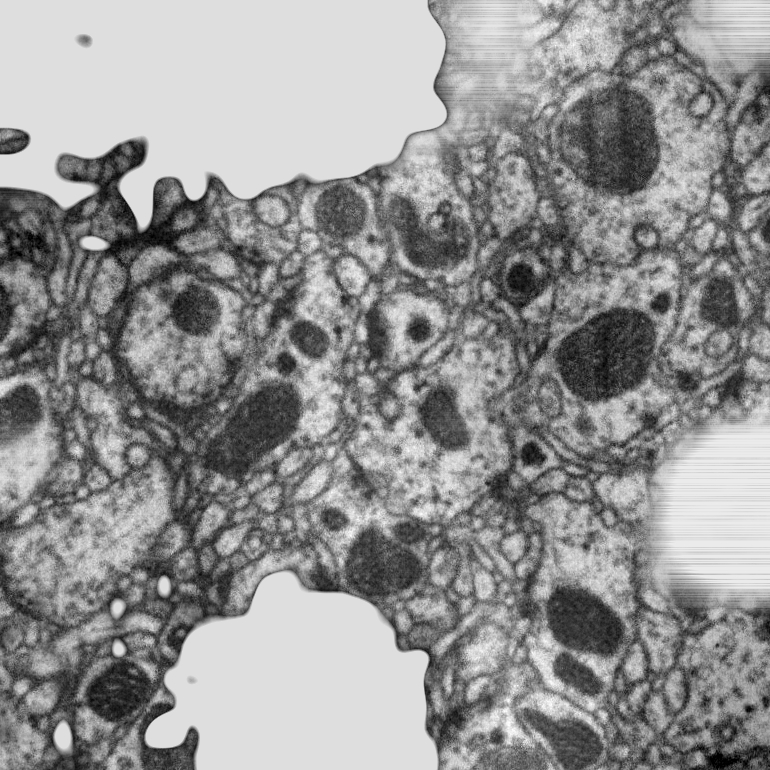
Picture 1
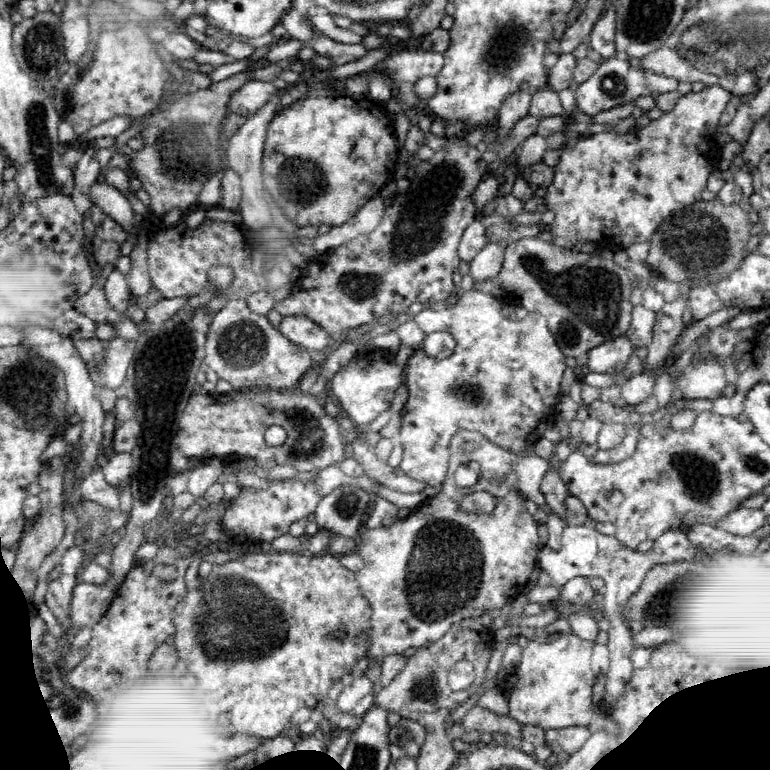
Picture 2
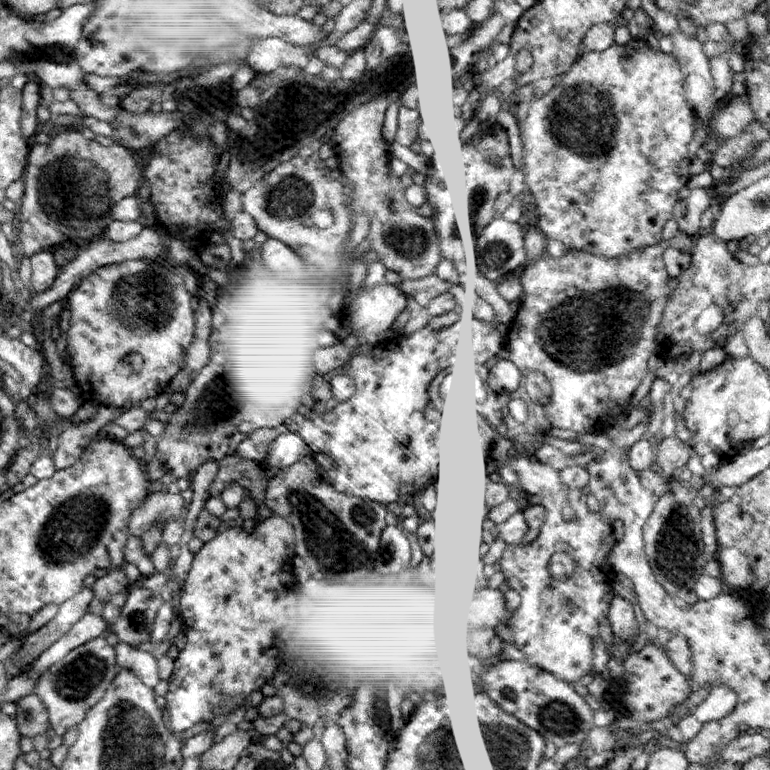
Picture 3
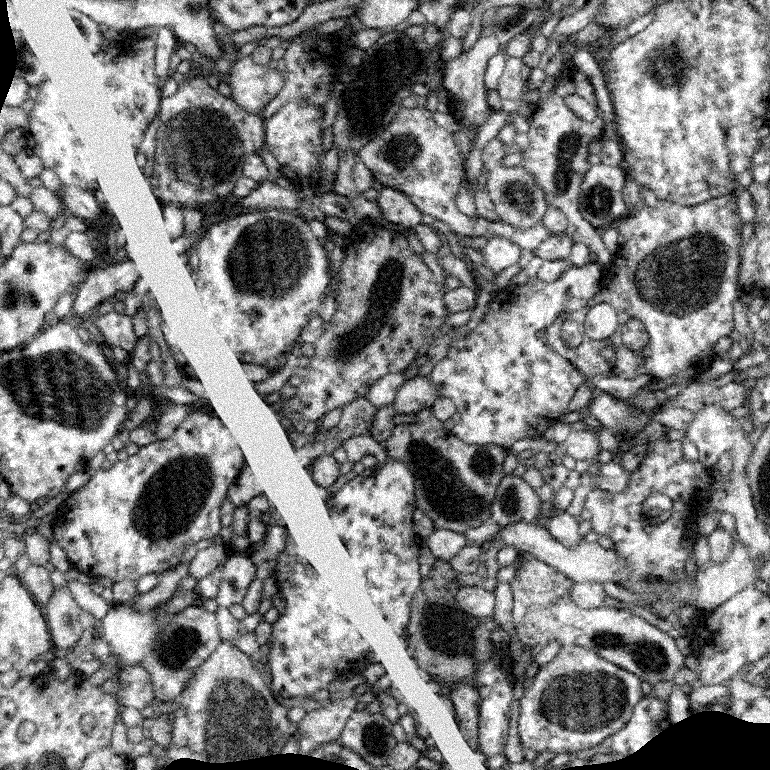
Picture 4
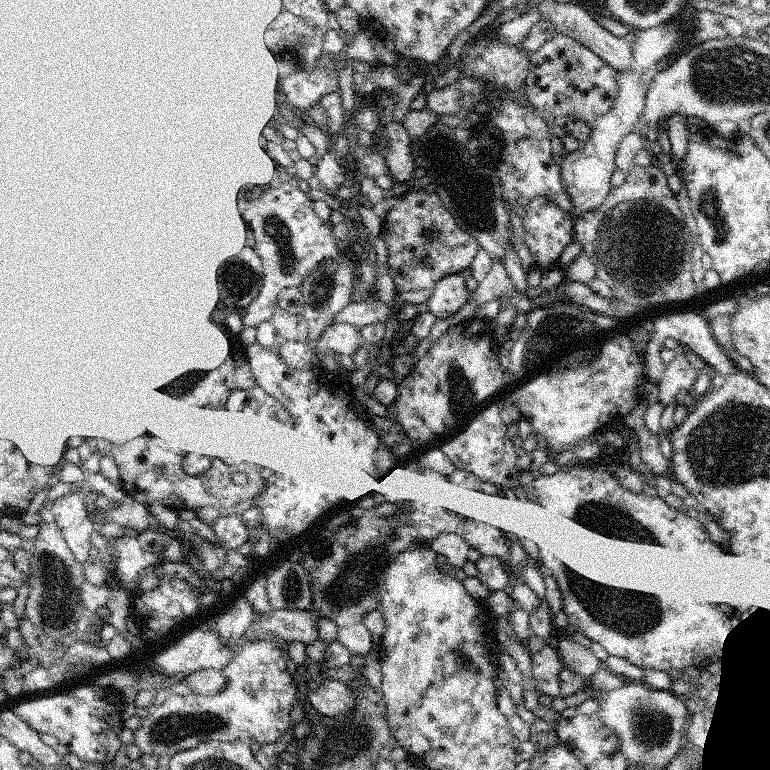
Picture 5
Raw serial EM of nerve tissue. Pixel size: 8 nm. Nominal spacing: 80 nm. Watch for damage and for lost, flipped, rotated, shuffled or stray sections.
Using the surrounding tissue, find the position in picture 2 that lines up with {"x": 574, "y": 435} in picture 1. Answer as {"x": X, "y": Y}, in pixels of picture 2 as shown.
{"x": 512, "y": 513}

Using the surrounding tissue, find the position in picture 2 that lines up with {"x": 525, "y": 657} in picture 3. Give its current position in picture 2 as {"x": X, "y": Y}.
{"x": 742, "y": 424}

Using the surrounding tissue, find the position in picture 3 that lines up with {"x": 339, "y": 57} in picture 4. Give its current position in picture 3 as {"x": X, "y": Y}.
{"x": 236, "y": 101}

